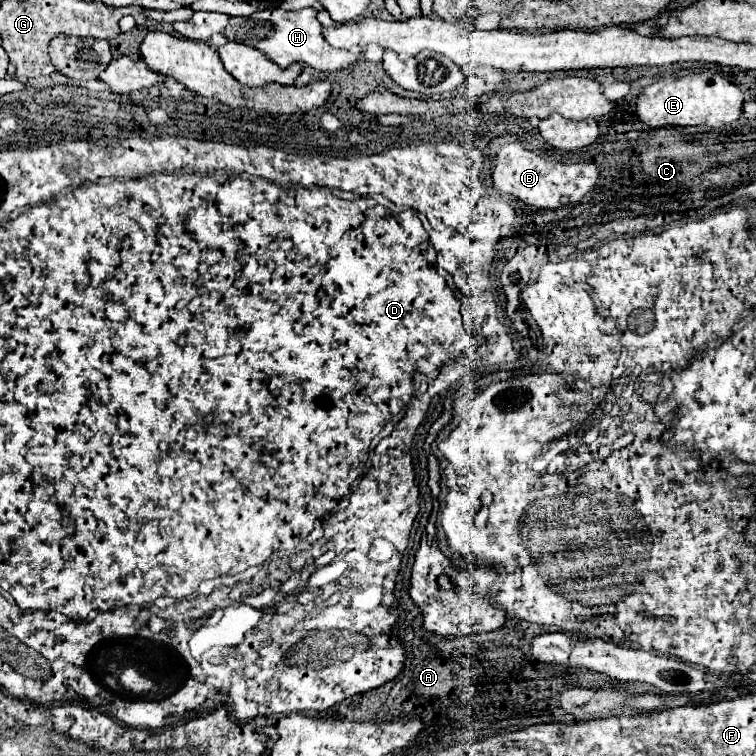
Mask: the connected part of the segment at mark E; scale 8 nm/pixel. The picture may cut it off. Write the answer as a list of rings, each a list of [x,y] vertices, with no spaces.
[[[715,72],[689,74],[683,78],[657,80],[647,86],[637,100],[637,116],[649,128],[669,128],[669,126],[709,126],[721,128],[741,118],[743,112],[741,90]]]

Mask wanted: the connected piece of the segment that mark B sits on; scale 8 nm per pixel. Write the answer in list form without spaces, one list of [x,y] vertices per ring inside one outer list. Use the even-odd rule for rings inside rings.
[[[511,142],[499,148],[497,164],[493,170],[493,186],[499,192],[511,194],[525,204],[547,208],[547,210],[555,210],[555,208],[563,208],[579,202],[597,184],[597,178],[599,178],[599,172],[595,164],[551,162],[539,154],[533,154],[531,150],[525,150],[517,142]]]

